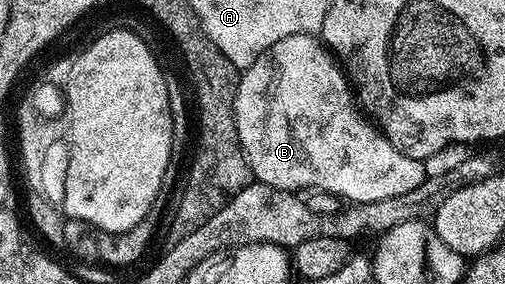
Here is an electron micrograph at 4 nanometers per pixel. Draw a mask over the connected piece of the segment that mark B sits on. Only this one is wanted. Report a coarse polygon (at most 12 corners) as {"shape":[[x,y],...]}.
{"shape":[[314,34],[241,73],[253,179],[367,204],[427,178]]}

